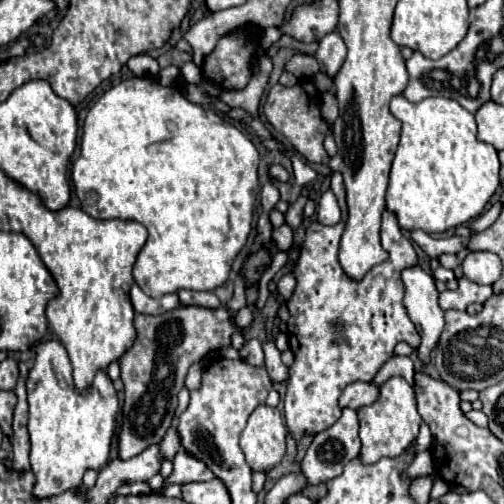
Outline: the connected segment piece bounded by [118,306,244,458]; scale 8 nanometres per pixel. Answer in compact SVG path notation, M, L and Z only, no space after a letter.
M178 306L170 312L148 316L136 314L134 326L138 338L124 354L122 382L124 382L124 422L118 436L120 458L132 458L150 444L160 444L172 424L176 410L176 396L184 388L184 378L194 362L206 354L230 346L234 332L244 332L236 326L228 306L216 310L202 306Z

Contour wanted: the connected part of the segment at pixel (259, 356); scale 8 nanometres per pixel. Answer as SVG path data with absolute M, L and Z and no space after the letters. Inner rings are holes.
M246 340L246 344L240 348L240 356L248 364L264 366L264 352L262 352L262 344L258 340Z

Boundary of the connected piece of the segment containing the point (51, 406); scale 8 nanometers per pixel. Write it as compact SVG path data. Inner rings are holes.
M58 340L42 342L36 348L36 362L28 374L28 432L30 436L29 459L32 472L36 474L36 484L32 496L42 500L64 490L78 490L82 486L82 476L86 470L100 470L106 466L110 456L110 444L116 430L116 414L120 411L116 390L106 376L106 372L98 372L92 386L84 392L78 392L72 384L72 368L64 346Z

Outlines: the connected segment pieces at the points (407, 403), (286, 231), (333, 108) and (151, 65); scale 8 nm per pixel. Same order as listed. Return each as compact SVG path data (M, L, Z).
M398 376L382 384L380 398L370 406L362 406L358 410L358 418L360 418L360 440L362 440L362 450L360 450L362 464L374 464L380 458L400 456L416 440L422 424L422 418L416 410L414 388L404 378Z
M282 224L280 228L272 230L272 240L278 244L278 250L288 250L292 244L292 228L288 224Z
M324 92L322 94L322 118L326 120L326 124L334 124L334 120L338 118L338 104L336 104L336 96L332 92Z
M136 54L128 60L128 68L136 74L136 76L144 76L144 78L150 78L150 76L156 76L160 72L160 66L156 62L156 58L148 56L148 54Z

